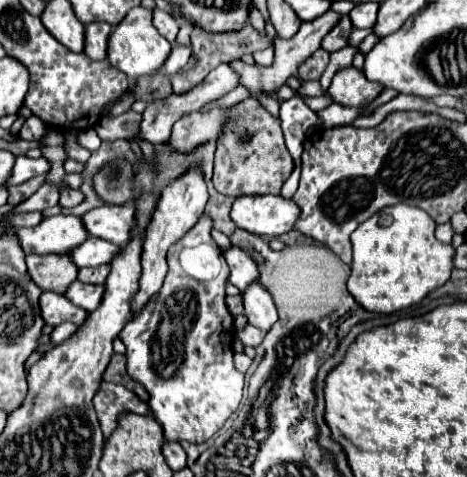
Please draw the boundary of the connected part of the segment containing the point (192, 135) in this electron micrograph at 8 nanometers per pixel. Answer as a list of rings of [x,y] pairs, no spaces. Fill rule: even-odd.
[[[211,111],[211,113],[189,113],[173,125],[171,143],[179,151],[191,151],[195,145],[201,145],[209,139],[217,139],[221,135],[221,123],[227,119],[227,111]]]

